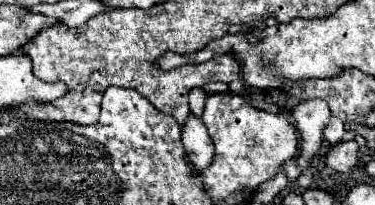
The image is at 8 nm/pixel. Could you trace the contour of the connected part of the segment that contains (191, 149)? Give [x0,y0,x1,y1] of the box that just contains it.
[182,116,214,172]

